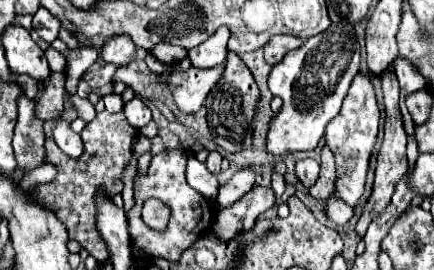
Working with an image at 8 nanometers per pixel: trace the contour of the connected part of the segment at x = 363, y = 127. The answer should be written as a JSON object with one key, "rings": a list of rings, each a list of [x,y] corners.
{"rings":[[[357,74],[347,98],[343,100],[343,108],[339,116],[335,116],[325,130],[325,146],[335,156],[337,164],[337,184],[335,184],[335,198],[345,202],[347,206],[355,208],[359,198],[365,192],[365,180],[367,180],[367,170],[369,170],[369,158],[373,152],[373,146],[377,142],[377,128],[379,128],[379,108],[375,100],[373,86],[367,76]]]}

